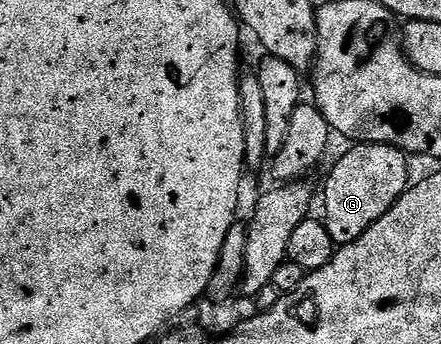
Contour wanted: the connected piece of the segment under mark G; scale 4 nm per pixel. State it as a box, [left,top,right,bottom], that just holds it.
[323,144,411,247]

